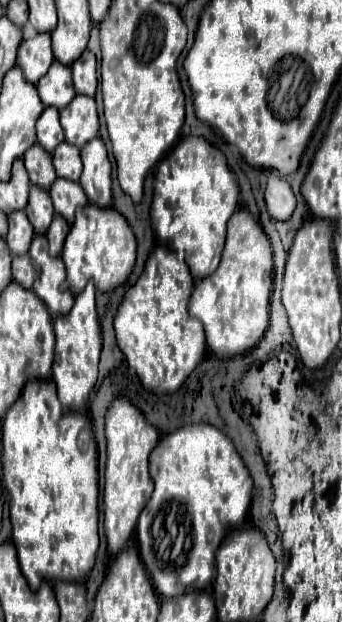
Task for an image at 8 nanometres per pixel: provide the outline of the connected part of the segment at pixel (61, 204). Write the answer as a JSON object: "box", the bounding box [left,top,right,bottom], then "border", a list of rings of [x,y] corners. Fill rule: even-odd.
{"box":[49,177,87,223],"border":[[[57,177],[57,181],[53,183],[53,189],[49,189],[55,211],[59,215],[63,215],[69,223],[73,223],[75,211],[83,205],[87,205],[87,197],[85,193],[81,193],[81,185],[77,181],[69,181],[63,177]]]}

